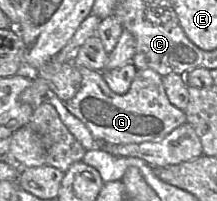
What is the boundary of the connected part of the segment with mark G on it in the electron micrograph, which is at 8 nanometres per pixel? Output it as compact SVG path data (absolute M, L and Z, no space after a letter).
M77 68L82 78L81 87L65 106L70 114L86 126L96 141L96 146L158 142L186 123L185 113L170 104L162 77L156 72L137 70L129 90L118 95L108 88L102 72Z

